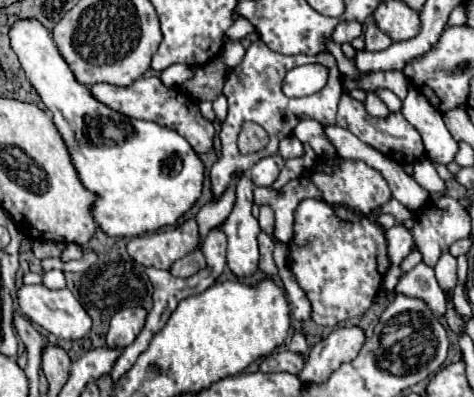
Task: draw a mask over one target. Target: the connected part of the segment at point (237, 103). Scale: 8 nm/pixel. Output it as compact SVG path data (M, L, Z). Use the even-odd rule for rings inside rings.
M262 40L252 42L252 46L246 50L244 60L236 68L230 70L230 76L228 76L222 92L228 98L228 116L222 122L222 132L220 132L220 138L222 138L222 154L220 154L218 162L212 166L212 170L210 170L212 190L214 190L216 196L226 190L226 186L230 184L230 178L232 178L234 172L238 172L238 174L240 172L246 172L260 158L276 154L278 152L278 142L282 138L286 138L288 134L292 134L294 126L300 120L314 118L320 124L334 124L338 100L344 94L344 90L340 86L340 72L336 68L336 60L334 60L332 54L322 52L322 54L316 54L316 56L284 56L284 54L272 52ZM314 62L324 64L330 70L328 84L322 90L310 96L301 98L289 98L286 96L282 92L282 80L284 80L286 72L290 72L296 66L314 64ZM244 122L256 122L256 124L260 124L268 132L270 142L268 142L266 148L262 148L260 152L254 152L254 154L246 154L246 156L240 154L240 150L238 150L238 134L240 134Z

